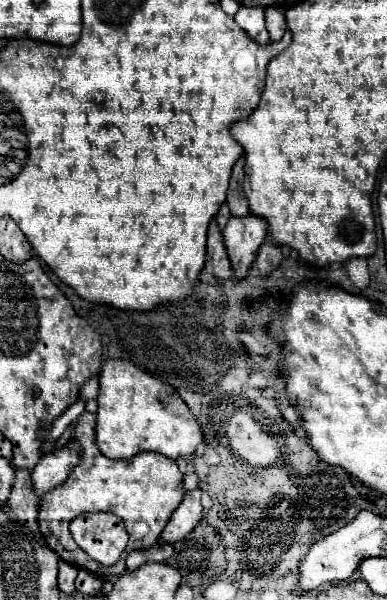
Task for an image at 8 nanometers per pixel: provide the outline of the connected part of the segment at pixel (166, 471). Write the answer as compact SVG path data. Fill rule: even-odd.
M84 412L84 422L82 418L78 418L72 432L72 440L80 444L80 464L72 470L66 482L62 482L52 492L48 492L40 502L40 514L38 514L40 532L48 548L52 548L68 564L74 564L76 568L86 568L98 576L112 576L112 574L120 576L126 570L124 558L120 558L114 566L102 566L86 558L86 552L82 552L73 540L68 530L68 522L80 512L90 512L90 510L112 512L126 522L126 530L130 534L128 552L150 548L158 542L158 536L164 530L170 514L182 502L184 496L182 472L174 460L154 452L140 452L130 460L106 458L96 448L94 436L90 434L90 412Z

